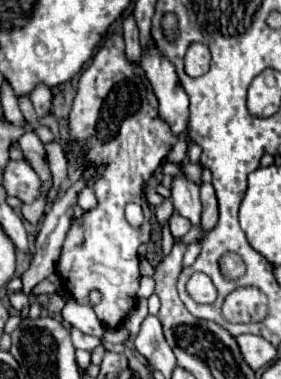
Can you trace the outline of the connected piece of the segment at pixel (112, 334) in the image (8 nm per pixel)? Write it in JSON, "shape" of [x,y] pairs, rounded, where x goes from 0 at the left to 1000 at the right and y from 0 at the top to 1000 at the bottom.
{"shape":[[[427,860],[420,868],[384,865],[370,879],[363,897],[399,908],[441,908],[456,889],[456,871],[445,863]]]}

